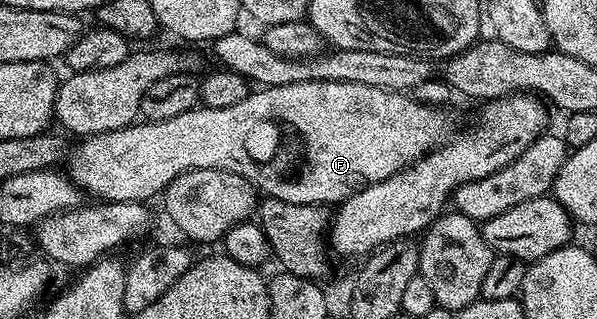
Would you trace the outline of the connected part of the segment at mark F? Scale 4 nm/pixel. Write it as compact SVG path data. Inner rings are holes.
M300 82L299 84L283 84L282 86L266 86L257 88L250 92L245 99L239 100L227 108L213 108L205 105L198 105L196 108L183 112L179 116L171 116L167 120L151 122L148 120L138 121L132 126L122 130L112 130L106 134L91 134L80 139L81 142L68 155L67 173L76 186L80 186L86 195L94 194L94 199L102 202L144 202L148 203L149 198L160 195L183 172L192 170L226 170L235 172L243 176L256 186L262 195L278 198L291 204L311 204L319 206L322 204L340 204L345 199L355 196L363 188L371 184L379 184L379 180L387 180L387 176L395 176L400 170L405 170L408 166L418 162L424 154L429 154L432 150L442 146L449 141L455 133L453 118L448 114L448 109L440 106L428 106L417 101L412 93L399 90L384 90L383 88L371 88L368 84L351 84L350 82Z

